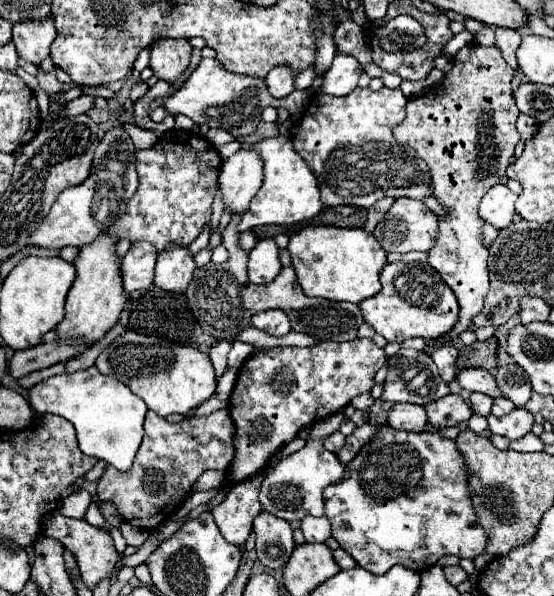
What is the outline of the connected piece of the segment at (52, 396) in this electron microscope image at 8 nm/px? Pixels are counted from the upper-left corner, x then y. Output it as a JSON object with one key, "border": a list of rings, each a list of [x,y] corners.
{"border":[[[92,365],[76,373],[64,373],[36,383],[28,391],[28,401],[36,413],[52,413],[68,419],[76,427],[82,453],[102,459],[122,471],[128,471],[128,467],[132,467],[132,461],[144,437],[142,425],[148,407],[130,391],[128,385],[124,385],[116,377],[102,375],[96,365]]]}

